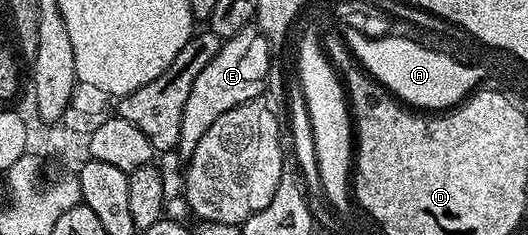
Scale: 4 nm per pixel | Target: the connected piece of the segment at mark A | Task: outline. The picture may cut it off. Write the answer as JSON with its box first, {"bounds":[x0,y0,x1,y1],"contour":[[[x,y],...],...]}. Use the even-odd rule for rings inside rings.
{"bounds":[344,28,483,110],"contour":[[[347,28],[344,39],[358,63],[387,92],[418,110],[449,110],[467,99],[483,78],[473,63],[463,64],[444,53],[434,53],[403,36],[366,37],[357,30]]]}

